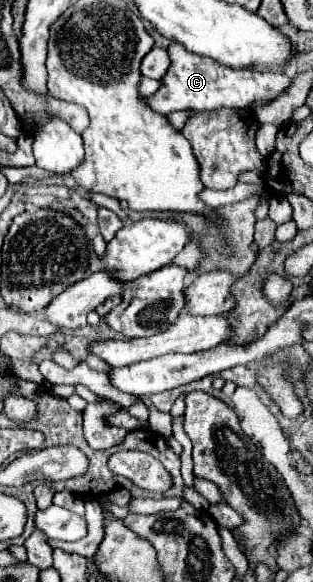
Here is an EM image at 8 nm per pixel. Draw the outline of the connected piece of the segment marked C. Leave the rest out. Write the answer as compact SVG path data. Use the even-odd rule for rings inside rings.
M172 42L166 50L172 60L172 66L162 78L162 86L158 88L158 92L146 98L148 106L160 114L170 114L176 110L218 110L218 108L250 110L256 102L276 100L292 84L292 78L288 78L282 72L234 70L228 66L220 66L216 60L188 52L178 42Z

